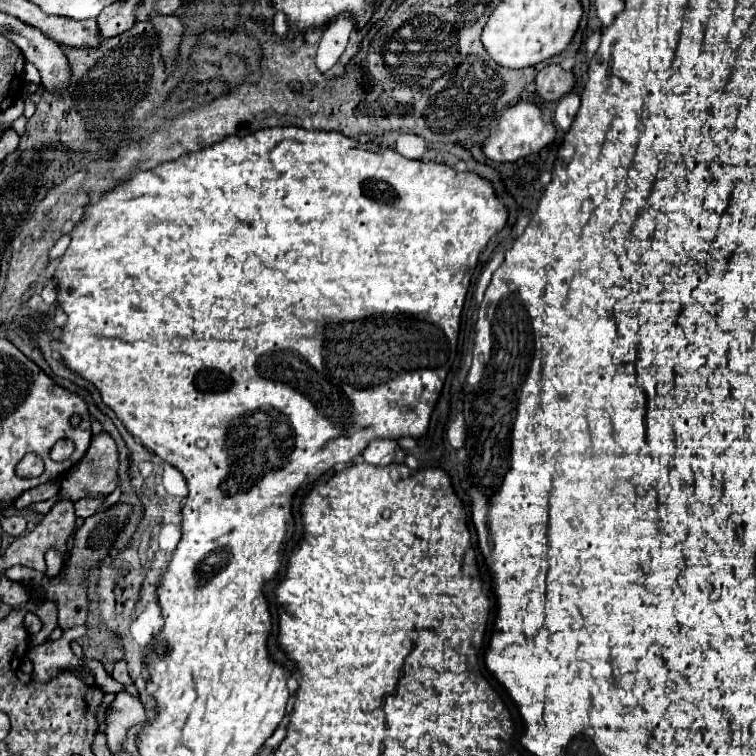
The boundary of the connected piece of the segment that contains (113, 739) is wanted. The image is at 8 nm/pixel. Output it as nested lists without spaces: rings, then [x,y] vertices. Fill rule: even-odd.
[[[127,690],[117,692],[115,700],[109,706],[107,720],[105,720],[107,722],[105,736],[107,736],[111,752],[121,750],[121,742],[125,740],[129,726],[141,726],[141,724],[145,724],[145,720],[147,720],[145,710],[143,710],[143,704],[139,702],[139,698],[129,694]]]

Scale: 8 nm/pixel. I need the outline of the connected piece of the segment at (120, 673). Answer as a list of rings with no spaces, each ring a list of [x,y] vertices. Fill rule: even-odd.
[[[123,660],[115,664],[115,668],[113,668],[113,678],[115,678],[117,682],[121,682],[121,684],[131,684],[131,682],[133,682],[133,680],[129,678],[129,674],[127,674],[127,664],[125,664]]]

